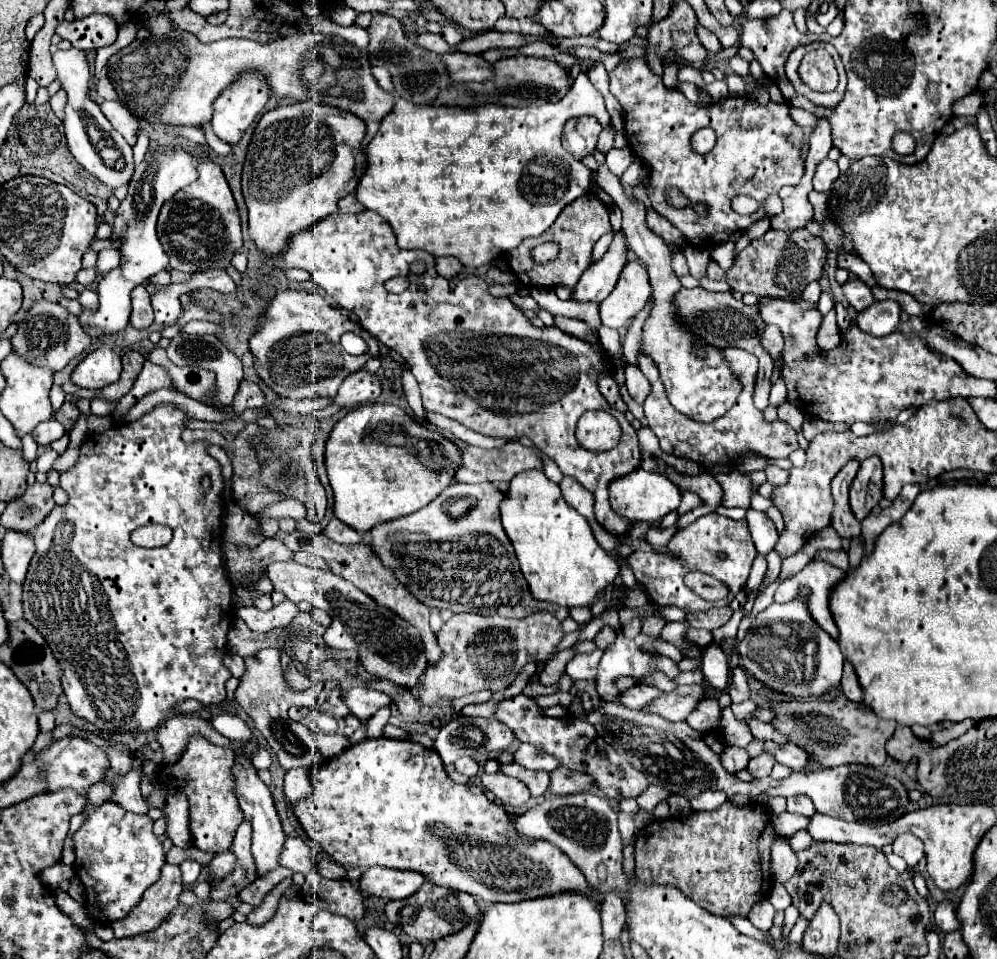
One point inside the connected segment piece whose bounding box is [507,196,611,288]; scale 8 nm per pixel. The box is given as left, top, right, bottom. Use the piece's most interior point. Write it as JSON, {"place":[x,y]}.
{"place":[580,225]}

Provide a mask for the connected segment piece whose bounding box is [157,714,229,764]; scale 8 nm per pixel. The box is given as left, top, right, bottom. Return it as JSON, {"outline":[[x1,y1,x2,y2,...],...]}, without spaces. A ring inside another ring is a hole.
{"outline":[[175,714,167,718,157,730,157,742,165,752,165,764,175,764,179,756,185,752,187,740,199,732,199,736,207,736,215,746,229,746,229,740,215,732,215,728,195,714]]}

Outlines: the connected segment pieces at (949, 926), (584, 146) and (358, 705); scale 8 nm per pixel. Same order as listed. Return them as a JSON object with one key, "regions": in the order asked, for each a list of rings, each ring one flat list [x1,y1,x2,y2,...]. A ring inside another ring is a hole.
{"regions":[[[943,900,943,902,937,906,933,918,935,918,937,928,939,928,943,934,959,930,959,920,957,920,957,916,955,916,955,906,953,906,949,900]],[[593,116,571,118,563,130,563,148,577,160,581,160,593,154,599,134,601,134,601,124]],[[355,686,351,690,345,690,341,694,341,700,349,708,349,712,353,716,357,716,359,722,361,722,361,726,355,730,353,738,357,742,365,740,367,738,367,722,369,722,371,716,375,716,375,712,379,708,387,706,387,696,381,694,381,692,375,692,375,690,367,690,363,686]]]}

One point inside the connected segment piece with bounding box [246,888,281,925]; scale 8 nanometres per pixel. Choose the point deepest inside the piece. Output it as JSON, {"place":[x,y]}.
{"place":[264,912]}

